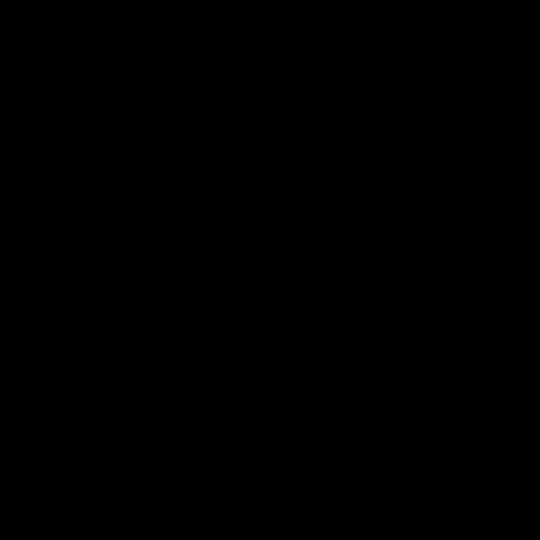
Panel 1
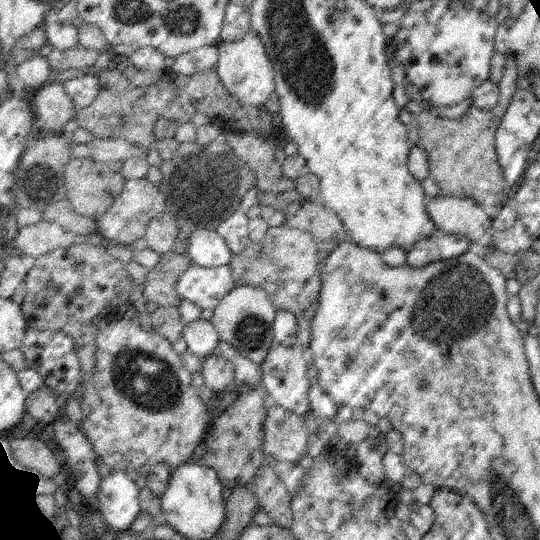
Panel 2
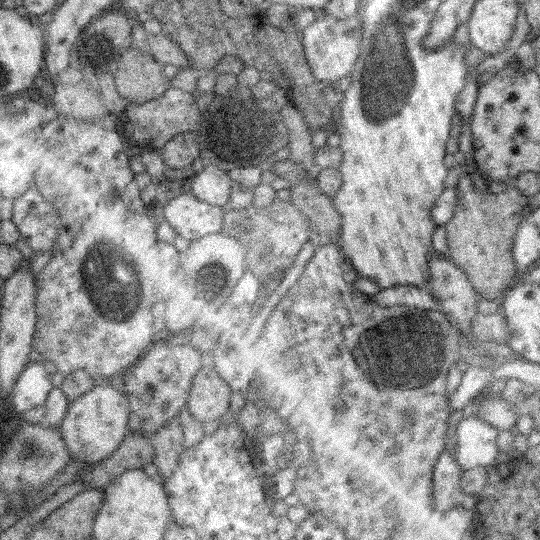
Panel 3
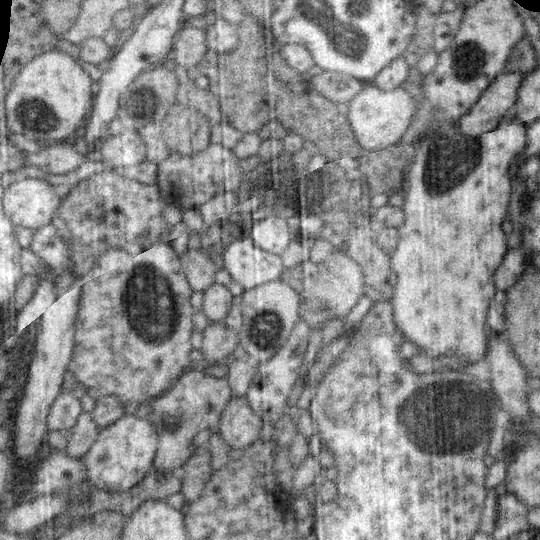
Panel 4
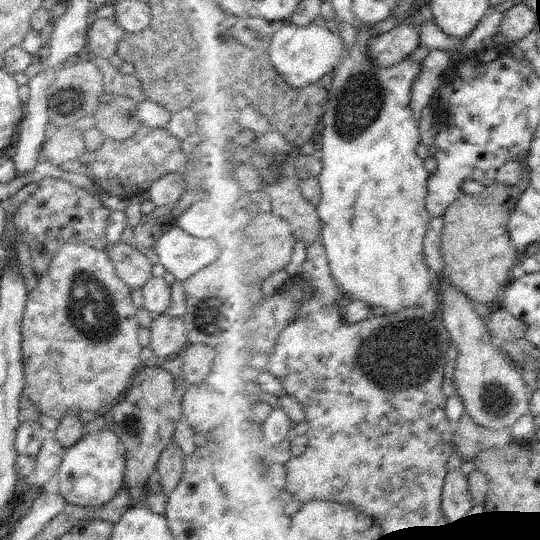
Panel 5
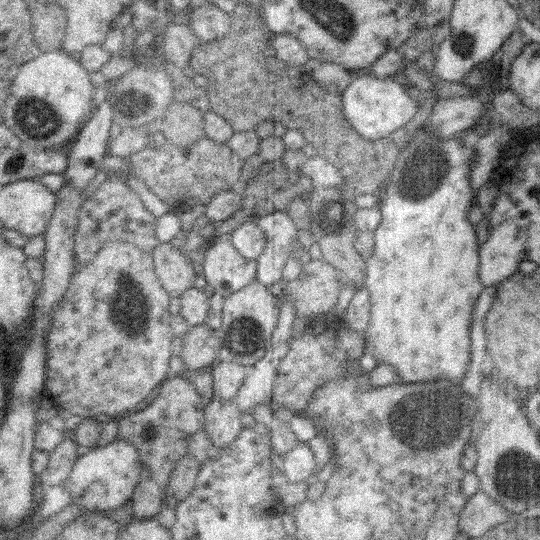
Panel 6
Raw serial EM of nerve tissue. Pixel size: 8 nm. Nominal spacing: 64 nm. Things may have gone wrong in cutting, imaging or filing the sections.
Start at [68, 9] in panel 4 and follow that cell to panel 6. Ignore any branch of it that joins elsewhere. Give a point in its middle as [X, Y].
[49, 21]

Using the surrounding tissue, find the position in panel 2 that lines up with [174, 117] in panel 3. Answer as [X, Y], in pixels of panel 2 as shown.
[140, 204]

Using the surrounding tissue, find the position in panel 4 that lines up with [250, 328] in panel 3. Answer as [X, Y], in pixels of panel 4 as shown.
[301, 378]

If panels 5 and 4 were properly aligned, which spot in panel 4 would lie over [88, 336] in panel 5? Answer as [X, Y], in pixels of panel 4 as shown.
[141, 327]

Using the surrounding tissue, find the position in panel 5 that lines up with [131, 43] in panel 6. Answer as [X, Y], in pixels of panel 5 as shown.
[53, 43]

